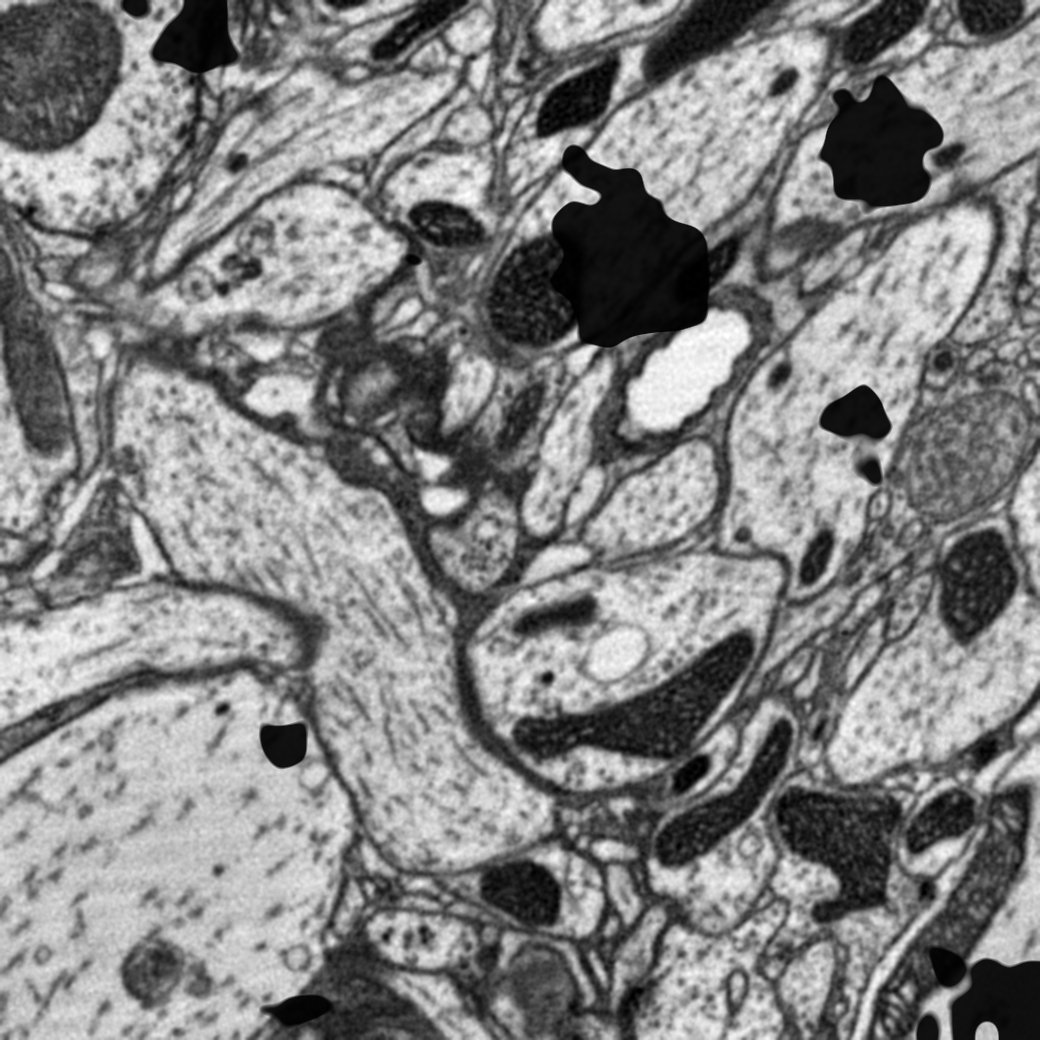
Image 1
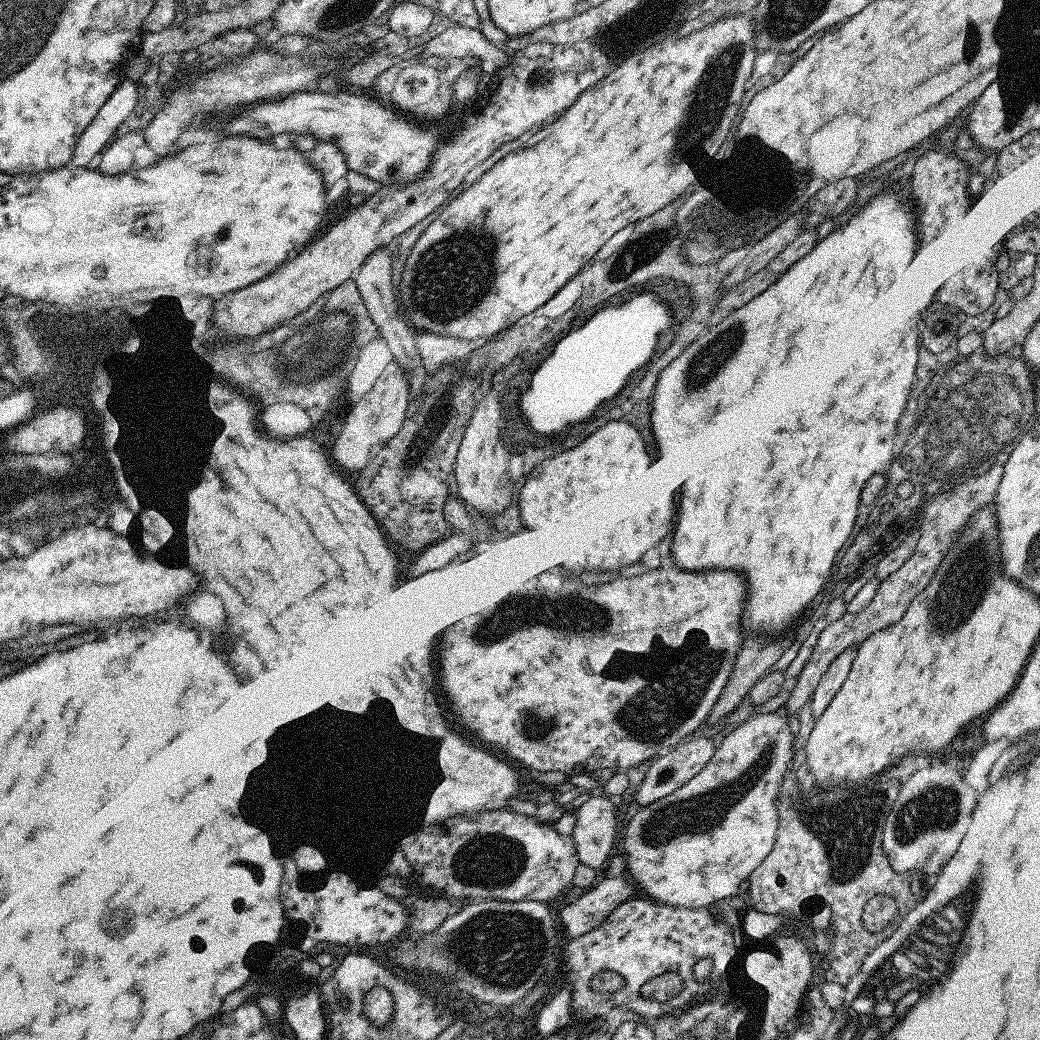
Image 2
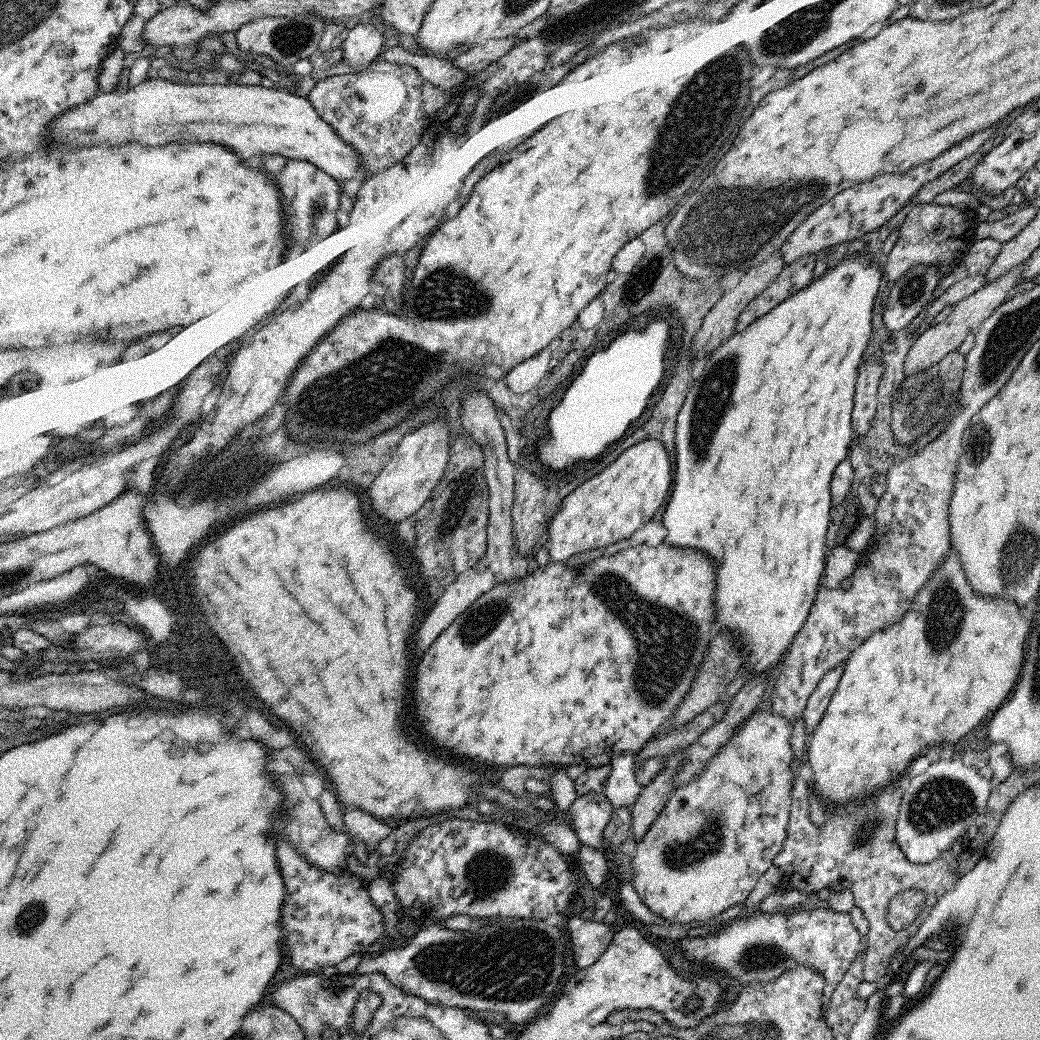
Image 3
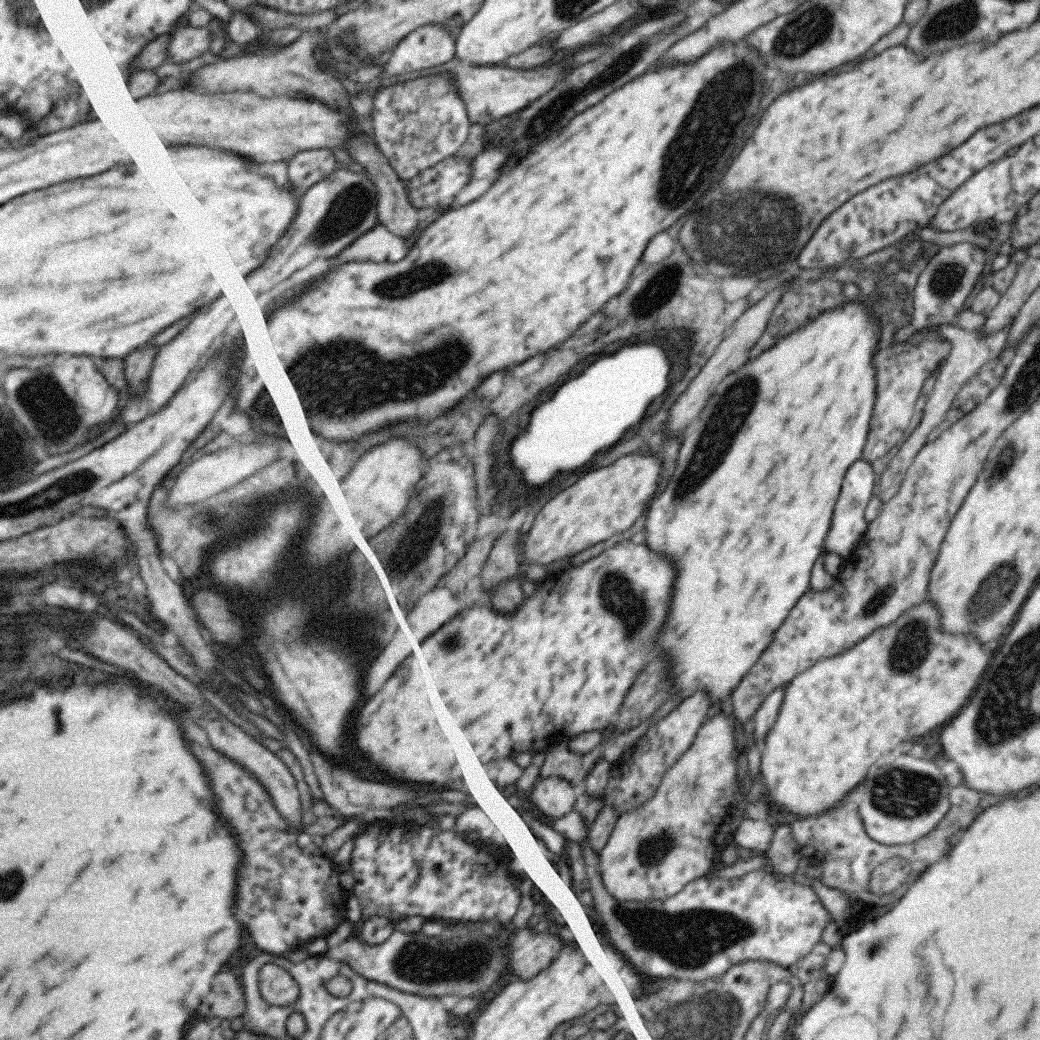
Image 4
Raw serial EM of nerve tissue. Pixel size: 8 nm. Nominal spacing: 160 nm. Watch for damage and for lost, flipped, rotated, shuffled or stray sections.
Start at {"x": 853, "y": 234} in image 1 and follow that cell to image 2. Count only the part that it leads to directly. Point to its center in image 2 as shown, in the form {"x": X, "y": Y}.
{"x": 779, "y": 238}

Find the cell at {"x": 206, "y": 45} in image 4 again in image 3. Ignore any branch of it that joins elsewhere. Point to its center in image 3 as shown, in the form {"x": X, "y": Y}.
{"x": 336, "y": 0}

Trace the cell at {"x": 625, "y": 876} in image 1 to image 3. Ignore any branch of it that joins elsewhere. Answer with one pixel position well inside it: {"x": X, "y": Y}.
{"x": 589, "y": 814}

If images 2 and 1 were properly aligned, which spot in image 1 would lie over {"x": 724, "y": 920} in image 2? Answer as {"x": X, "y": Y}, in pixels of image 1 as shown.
{"x": 742, "y": 956}

